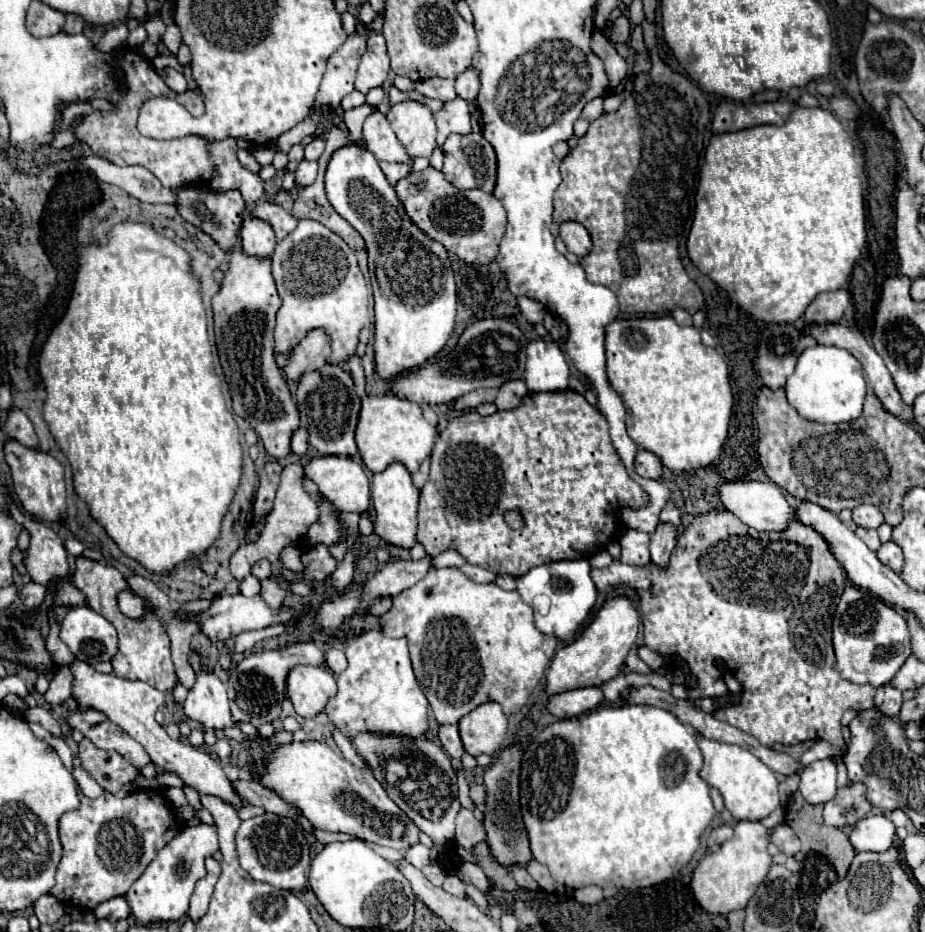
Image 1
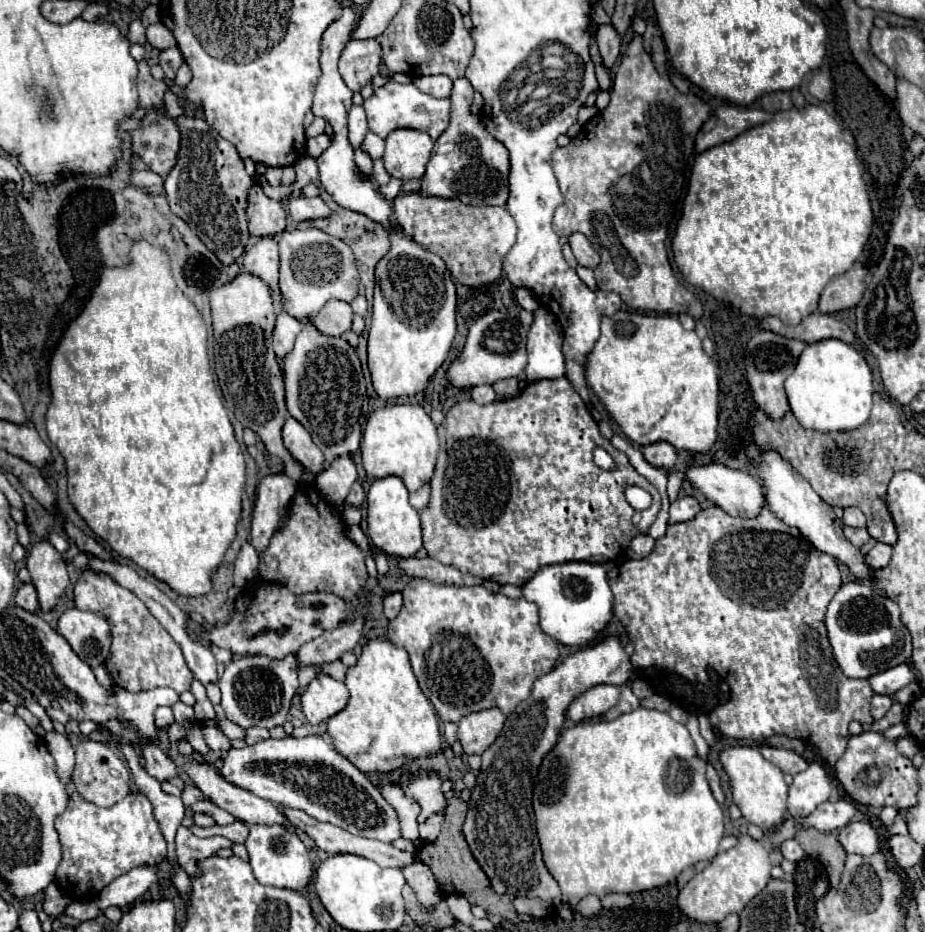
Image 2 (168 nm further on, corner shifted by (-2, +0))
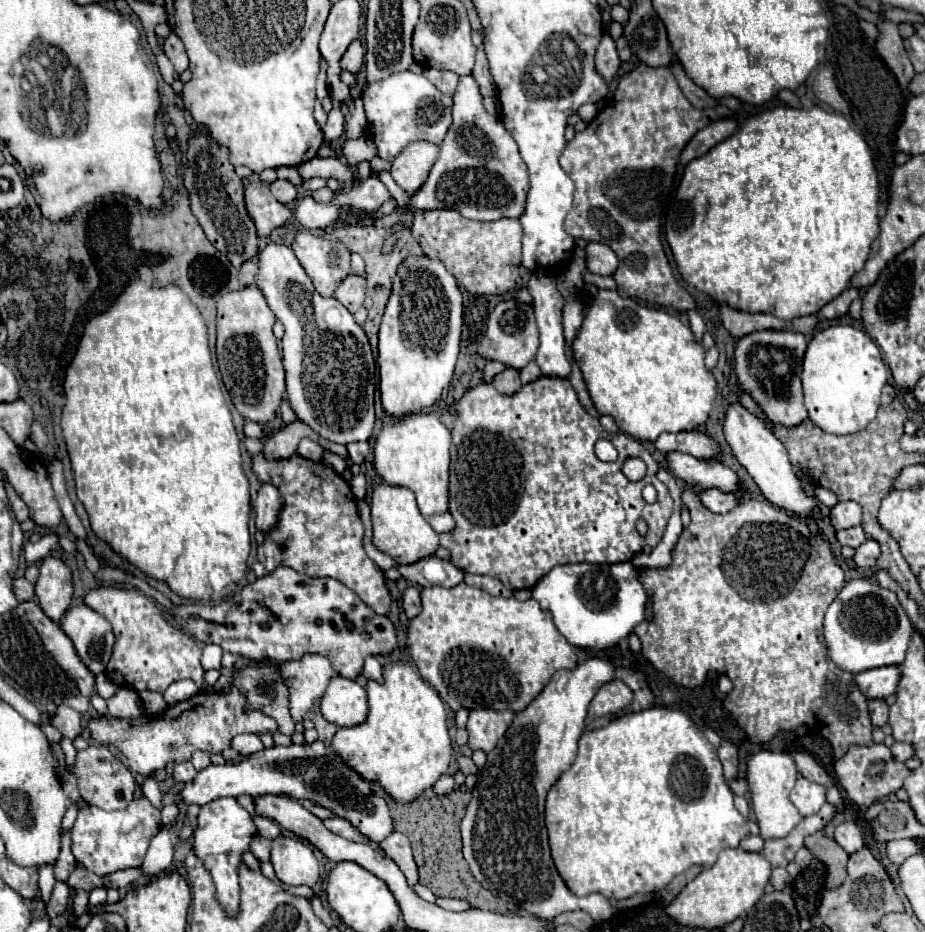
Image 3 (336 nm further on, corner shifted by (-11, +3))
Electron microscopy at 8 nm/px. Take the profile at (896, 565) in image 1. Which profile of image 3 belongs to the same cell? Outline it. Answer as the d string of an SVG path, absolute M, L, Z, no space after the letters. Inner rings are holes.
M867 540L867 542L863 542L863 544L855 550L853 562L855 562L859 568L871 568L871 566L877 562L879 554L881 554L879 544L875 544L875 540Z

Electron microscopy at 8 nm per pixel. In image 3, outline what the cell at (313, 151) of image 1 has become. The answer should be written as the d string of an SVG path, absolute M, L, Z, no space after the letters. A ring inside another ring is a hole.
M333 106L333 110L329 112L329 120L327 120L327 124L321 130L325 134L325 140L329 140L329 142L337 140L343 134L343 130L345 130L345 116L343 116L343 110L339 106Z

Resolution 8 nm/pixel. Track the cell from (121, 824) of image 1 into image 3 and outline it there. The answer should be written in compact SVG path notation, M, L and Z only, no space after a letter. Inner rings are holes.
M147 798L133 800L123 810L101 810L97 806L81 808L77 814L77 824L71 830L71 850L79 864L93 870L97 876L107 876L111 872L141 866L151 838L161 828L161 812L153 808Z

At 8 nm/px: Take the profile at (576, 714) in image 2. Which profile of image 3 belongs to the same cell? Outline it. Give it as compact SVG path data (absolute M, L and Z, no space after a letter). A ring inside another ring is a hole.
M611 680L607 684L603 684L599 688L599 692L595 694L595 698L591 700L589 706L589 720L607 716L607 714L615 714L623 708L627 708L633 700L633 690L623 684L621 680Z

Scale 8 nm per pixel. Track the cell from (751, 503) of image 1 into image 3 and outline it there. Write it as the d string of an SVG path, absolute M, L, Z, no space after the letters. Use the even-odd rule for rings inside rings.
M669 452L667 464L669 464L669 470L673 472L673 476L685 480L695 490L723 488L725 492L731 492L735 488L741 488L737 474L717 460L703 462L703 460L695 460L691 454Z

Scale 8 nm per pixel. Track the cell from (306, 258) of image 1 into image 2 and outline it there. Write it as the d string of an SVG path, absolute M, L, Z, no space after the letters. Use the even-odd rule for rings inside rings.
M292 229L278 237L280 243L280 291L284 311L300 321L314 319L332 299L352 303L360 295L360 277L352 249L338 237L320 229Z

